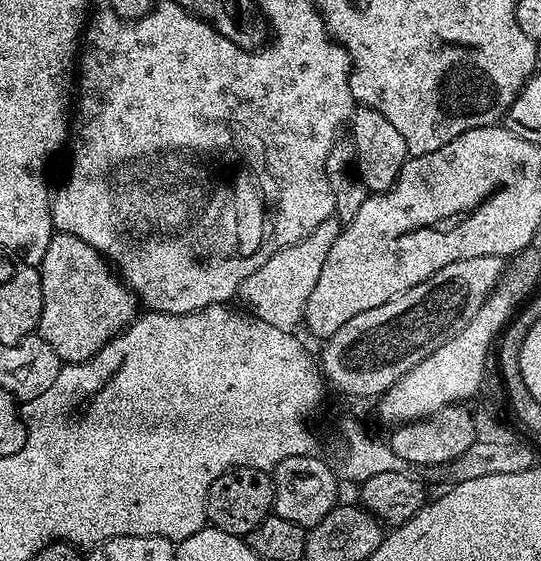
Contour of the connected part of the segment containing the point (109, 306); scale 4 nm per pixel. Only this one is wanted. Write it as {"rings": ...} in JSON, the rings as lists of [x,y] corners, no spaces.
{"rings":[[[53,234],[38,264],[42,277],[42,317],[38,334],[58,353],[61,364],[85,363],[137,318],[138,300],[107,259],[86,241]]]}

